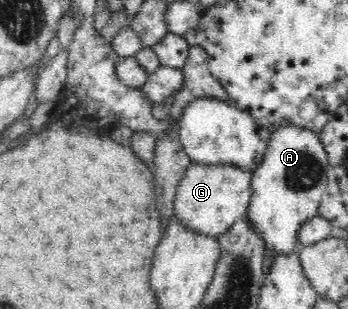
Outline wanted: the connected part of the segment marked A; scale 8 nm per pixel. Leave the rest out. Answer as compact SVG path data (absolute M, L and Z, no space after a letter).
M284 126L283 128L277 129L275 132L271 134L266 154L261 162L261 165L255 169L254 172L252 172L252 194L251 199L248 205L248 210L246 213L246 220L249 222L249 225L263 238L264 241L264 248L266 251L266 256L271 257L273 253L270 253L269 251L276 251L274 253L275 256L277 255L287 255L289 251L297 251L299 248L299 238L297 238L297 235L299 235L299 229L301 229L301 225L305 221L307 221L310 217L315 217L315 215L318 215L318 207L321 203L322 195L324 192L324 189L327 187L328 184L328 155L326 154L324 145L322 144L322 141L320 140L320 136L316 133L313 133L313 131L306 129L306 128L297 128L292 126Z

